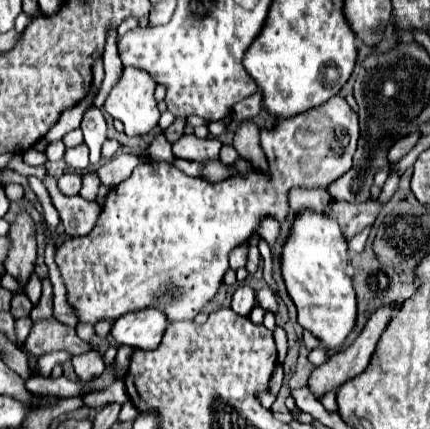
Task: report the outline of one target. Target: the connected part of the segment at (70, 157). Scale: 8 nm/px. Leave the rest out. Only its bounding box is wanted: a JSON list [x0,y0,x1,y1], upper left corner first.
[65,145,89,169]

